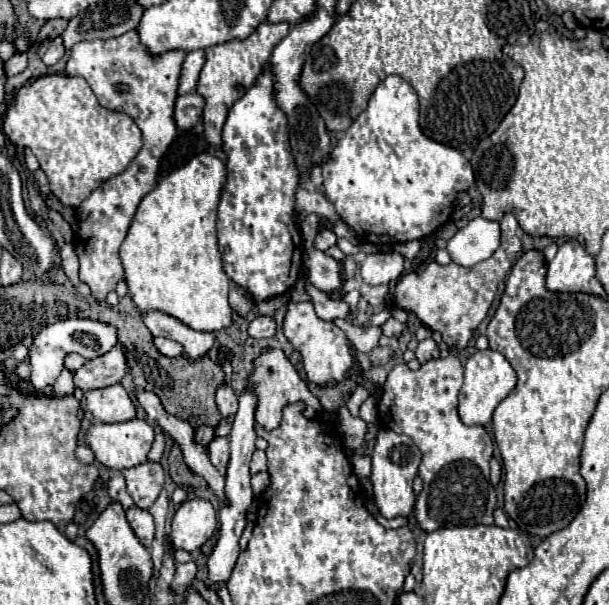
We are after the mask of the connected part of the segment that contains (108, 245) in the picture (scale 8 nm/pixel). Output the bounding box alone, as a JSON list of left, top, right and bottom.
[66,31,186,301]

